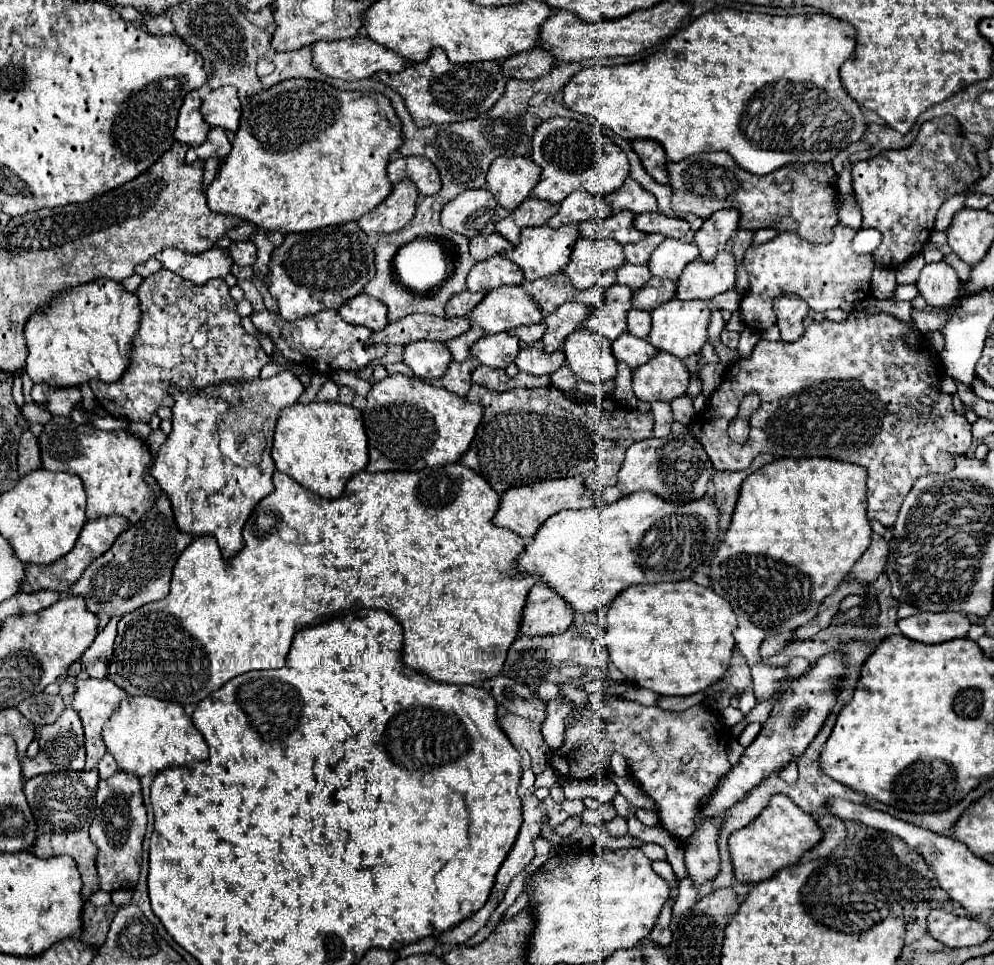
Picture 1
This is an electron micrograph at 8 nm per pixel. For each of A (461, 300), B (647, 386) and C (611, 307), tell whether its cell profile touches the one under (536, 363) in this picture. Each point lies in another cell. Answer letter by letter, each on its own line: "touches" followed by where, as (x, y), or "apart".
A: apart
B: apart
C: apart

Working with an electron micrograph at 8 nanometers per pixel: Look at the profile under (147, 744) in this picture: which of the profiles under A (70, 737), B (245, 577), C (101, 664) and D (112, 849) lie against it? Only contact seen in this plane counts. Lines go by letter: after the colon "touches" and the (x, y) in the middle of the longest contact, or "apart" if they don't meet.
A: apart
B: touches (157, 698)
C: apart
D: touches (129, 773)

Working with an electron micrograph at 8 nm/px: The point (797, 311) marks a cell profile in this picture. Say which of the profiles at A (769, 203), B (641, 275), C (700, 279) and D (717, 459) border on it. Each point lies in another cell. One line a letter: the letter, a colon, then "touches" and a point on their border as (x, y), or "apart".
A: apart
B: apart
C: apart
D: touches (794, 340)

